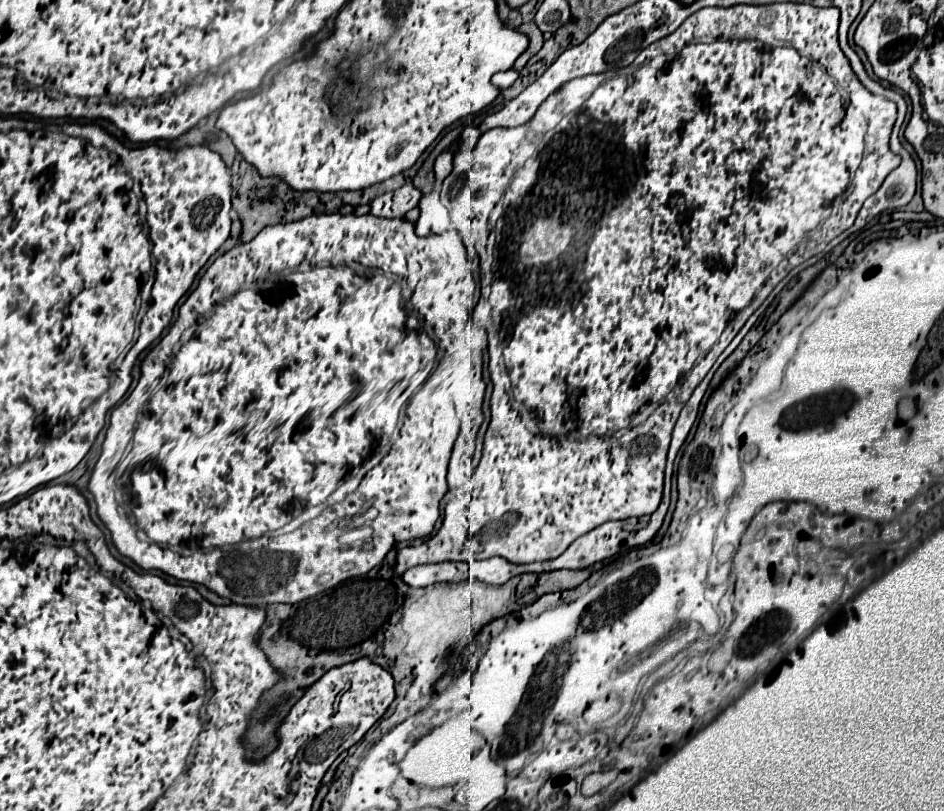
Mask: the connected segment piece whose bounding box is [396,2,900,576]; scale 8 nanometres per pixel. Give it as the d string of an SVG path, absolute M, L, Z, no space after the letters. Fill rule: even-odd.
M794 2L768 4L768 6L736 4L732 8L702 8L690 18L686 18L676 32L644 48L630 66L620 68L620 70L610 70L608 74L606 72L598 74L594 76L598 78L598 82L594 84L588 82L588 76L572 80L564 84L560 92L554 92L552 96L548 96L548 100L538 108L536 116L528 124L520 124L516 128L492 128L492 132L484 132L478 138L472 150L468 144L462 144L456 150L454 170L444 180L442 194L440 194L442 204L452 214L466 212L466 204L496 204L504 192L504 198L502 198L504 214L498 224L500 228L496 228L492 286L481 289L482 296L472 313L472 319L477 321L478 311L481 310L479 307L487 302L490 288L492 288L490 300L488 300L492 308L492 326L487 329L487 351L490 358L488 368L493 384L492 398L490 398L492 418L488 424L488 432L484 436L484 450L482 450L480 464L476 466L476 472L468 480L468 488L462 488L460 498L454 500L452 506L446 506L442 528L434 536L430 536L430 540L424 540L422 544L416 544L416 546L414 544L406 546L398 552L398 562L396 562L398 576L402 576L404 570L408 570L410 566L424 564L424 562L484 560L492 556L504 556L506 560L514 564L552 560L552 558L558 558L576 538L580 538L582 534L590 532L592 528L604 522L652 514L658 508L662 500L664 464L666 464L670 434L692 390L698 386L704 374L712 368L716 358L730 344L740 328L744 326L744 322L758 310L758 306L774 290L774 286L794 266L822 252L822 248L834 236L850 228L864 200L872 196L882 186L884 178L900 164L900 156L896 156L888 148L888 138L896 120L896 104L882 96L870 94L860 84L860 80L852 72L848 58L838 46L838 34L836 34L838 22L840 22L838 8L816 8L812 4L794 4ZM704 36L712 36L714 42L692 44L692 42L702 42ZM620 148L624 148L624 152L644 152L644 168L620 168ZM814 228L816 232L800 240L802 232L806 234L806 230L814 230ZM508 264L518 264L520 272L508 272Z

